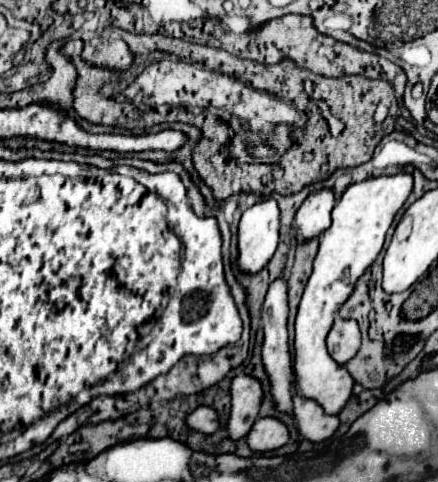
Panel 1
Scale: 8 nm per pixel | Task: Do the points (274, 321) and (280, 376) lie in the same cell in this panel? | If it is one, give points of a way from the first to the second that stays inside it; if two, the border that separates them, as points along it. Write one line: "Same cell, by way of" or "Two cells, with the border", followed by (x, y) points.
Same cell, by way of (281, 335)

